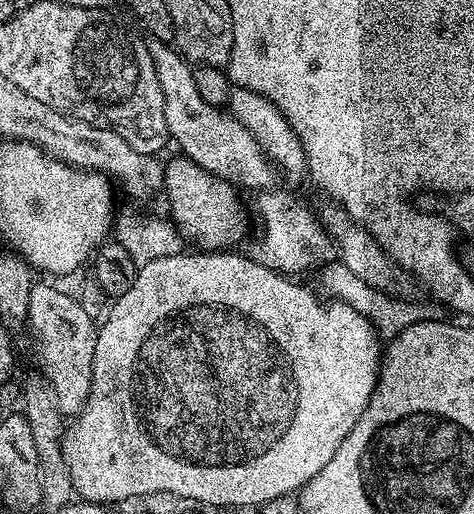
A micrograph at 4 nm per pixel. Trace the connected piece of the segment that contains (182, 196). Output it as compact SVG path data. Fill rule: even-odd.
M186 157L166 160L164 168L164 190L167 195L167 203L171 206L170 218L177 224L180 235L188 244L196 243L200 252L221 251L235 249L239 242L247 235L247 211L239 200L240 192L236 184L229 179L222 179L213 173L206 171Z

